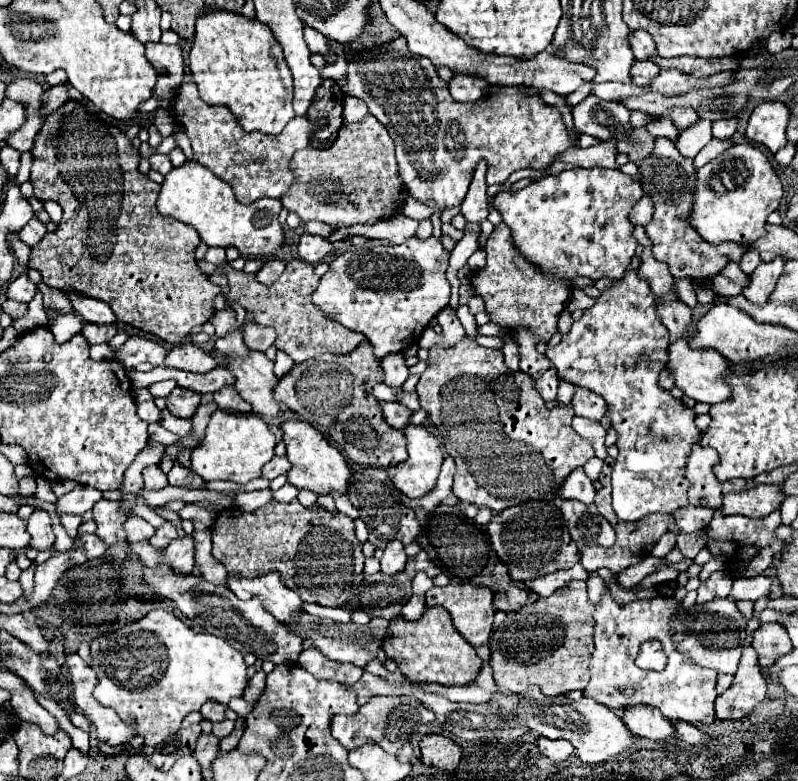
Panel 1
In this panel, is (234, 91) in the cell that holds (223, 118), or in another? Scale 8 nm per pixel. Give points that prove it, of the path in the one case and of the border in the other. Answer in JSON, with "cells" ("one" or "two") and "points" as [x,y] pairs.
{"cells":"two","points":[[193,82],[196,83],[199,95],[205,103],[209,105],[226,105],[237,116],[241,127],[248,132],[278,135],[296,115]]}

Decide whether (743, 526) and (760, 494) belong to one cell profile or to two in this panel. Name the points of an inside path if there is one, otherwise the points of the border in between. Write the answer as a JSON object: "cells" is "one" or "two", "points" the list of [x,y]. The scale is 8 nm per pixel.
{"cells":"two","points":[[718,510],[723,515],[741,514],[755,519],[762,519],[764,516],[775,511],[775,509],[780,508]]}

